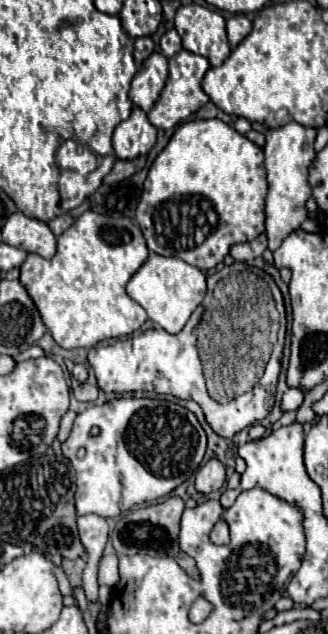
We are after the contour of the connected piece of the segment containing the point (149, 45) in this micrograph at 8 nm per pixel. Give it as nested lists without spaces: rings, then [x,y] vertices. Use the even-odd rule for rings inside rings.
[[[142,36],[134,44],[134,60],[136,64],[142,64],[150,54],[154,52],[154,42],[148,36]]]

